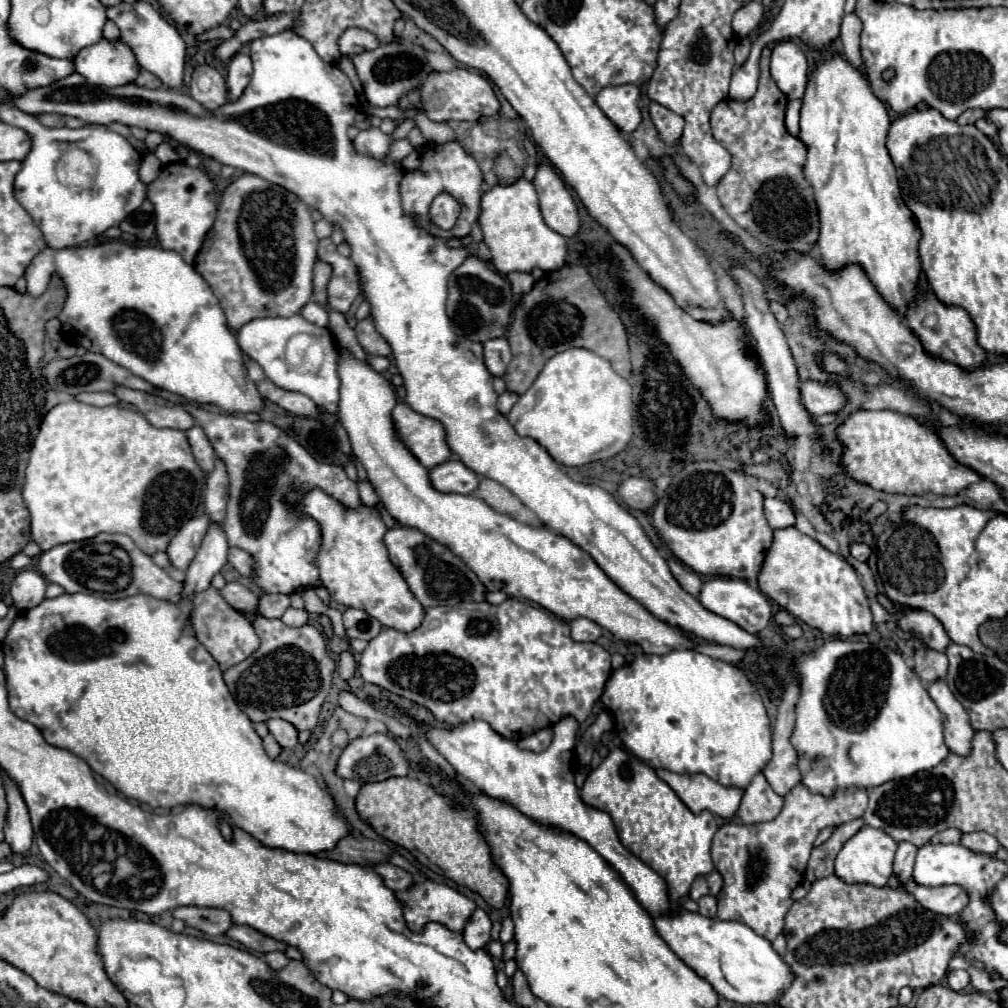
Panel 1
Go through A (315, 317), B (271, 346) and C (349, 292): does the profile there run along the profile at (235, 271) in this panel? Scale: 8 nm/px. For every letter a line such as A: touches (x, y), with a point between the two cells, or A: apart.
A: touches (305, 305)
B: touches (266, 317)
C: touches (316, 249)

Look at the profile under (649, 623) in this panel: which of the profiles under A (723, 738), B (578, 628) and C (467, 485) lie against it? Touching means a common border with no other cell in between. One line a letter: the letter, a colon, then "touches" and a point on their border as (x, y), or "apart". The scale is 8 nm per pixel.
A: touches (667, 652)
B: touches (589, 619)
C: touches (445, 492)

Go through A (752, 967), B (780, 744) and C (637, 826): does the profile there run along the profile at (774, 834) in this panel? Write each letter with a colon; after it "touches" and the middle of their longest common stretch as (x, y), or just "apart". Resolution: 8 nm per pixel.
A: touches (746, 925)
B: touches (791, 789)
C: touches (710, 850)

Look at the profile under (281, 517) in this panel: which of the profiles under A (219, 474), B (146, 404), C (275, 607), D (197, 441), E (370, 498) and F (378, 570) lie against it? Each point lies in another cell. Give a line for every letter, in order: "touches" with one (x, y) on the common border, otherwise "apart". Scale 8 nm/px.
A: touches (228, 486)
B: touches (191, 414)
C: touches (275, 592)
D: touches (207, 438)
E: touches (358, 494)
F: touches (318, 521)

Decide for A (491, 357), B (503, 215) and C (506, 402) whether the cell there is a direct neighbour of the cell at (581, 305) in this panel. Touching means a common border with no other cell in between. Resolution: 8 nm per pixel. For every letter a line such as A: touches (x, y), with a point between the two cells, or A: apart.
A: touches (511, 354)
B: touches (556, 269)
C: touches (513, 391)

